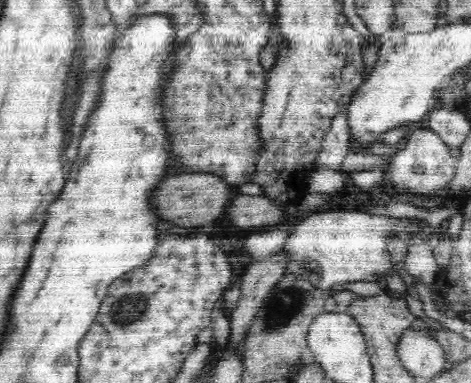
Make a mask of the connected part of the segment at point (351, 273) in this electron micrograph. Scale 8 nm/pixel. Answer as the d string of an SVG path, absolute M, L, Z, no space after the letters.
M319 211L316 214L311 215L303 219L297 226L293 227L289 231L289 237L287 241L283 243L281 250L285 252L287 256L287 265L285 265L285 273L295 275L295 267L288 265L288 259L291 261L301 261L303 257L305 259L311 259L315 261L321 271L319 271L319 281L315 287L321 290L329 290L332 285L339 285L339 283L351 283L353 281L375 281L377 279L383 282L384 278L391 273L396 273L395 267L391 256L389 256L389 239L398 237L400 241L404 241L409 248L411 246L411 238L417 233L417 228L414 228L412 224L416 219L388 217L387 215L369 215L367 213L360 213L359 211Z

